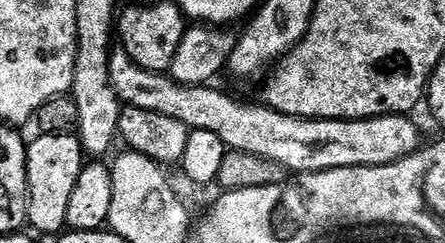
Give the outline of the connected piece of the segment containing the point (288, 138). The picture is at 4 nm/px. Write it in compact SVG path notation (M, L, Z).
M117 47L109 54L109 82L115 87L117 96L126 106L146 109L149 113L167 115L180 121L189 129L215 131L219 139L223 139L226 150L235 153L250 153L256 157L271 159L283 166L287 171L294 169L294 174L323 172L331 168L351 168L360 165L389 165L402 157L409 156L422 144L417 129L405 115L386 115L368 119L310 119L308 117L292 117L286 113L277 113L268 104L248 105L245 101L236 101L208 84L181 85L169 75L150 73L148 69L139 67L127 55L127 51Z

